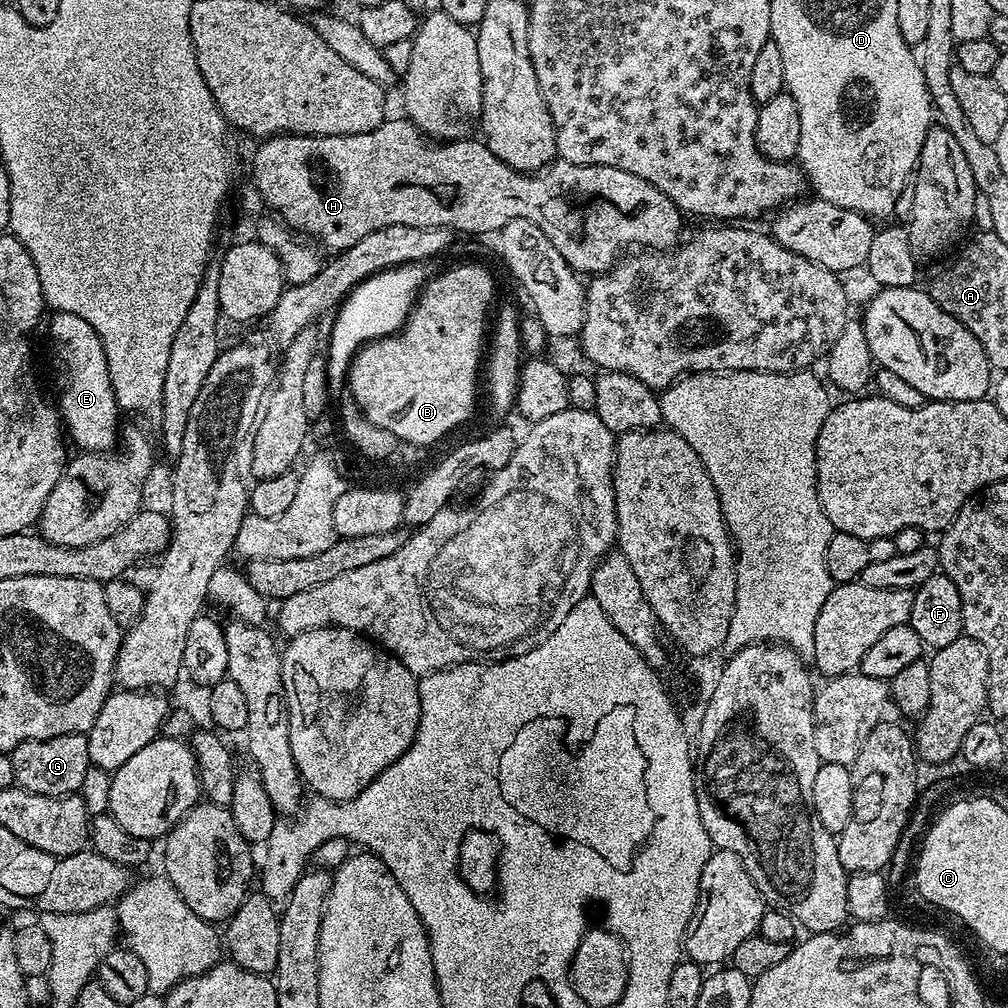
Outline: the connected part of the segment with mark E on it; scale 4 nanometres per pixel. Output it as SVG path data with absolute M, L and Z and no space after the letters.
M69 312L51 313L48 324L48 336L52 339L52 348L56 351L56 356L60 359L60 368L64 371L64 385L60 388L60 404L58 403L58 411L63 427L66 429L67 435L74 443L84 452L102 452L107 453L110 447L118 440L118 428L116 432L116 415L118 409L116 407L116 399L114 392L110 386L110 366L106 362L106 350L102 346L100 336L94 330L94 326L90 326L90 322L86 322L84 318L78 318L76 314Z

